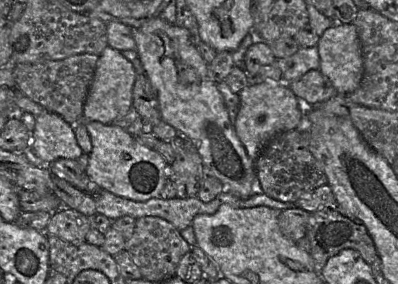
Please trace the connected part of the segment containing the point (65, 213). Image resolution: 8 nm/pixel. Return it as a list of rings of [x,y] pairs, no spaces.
[[[62,207],[52,214],[45,233],[54,235],[73,245],[86,243],[90,230],[90,218],[69,208]]]

